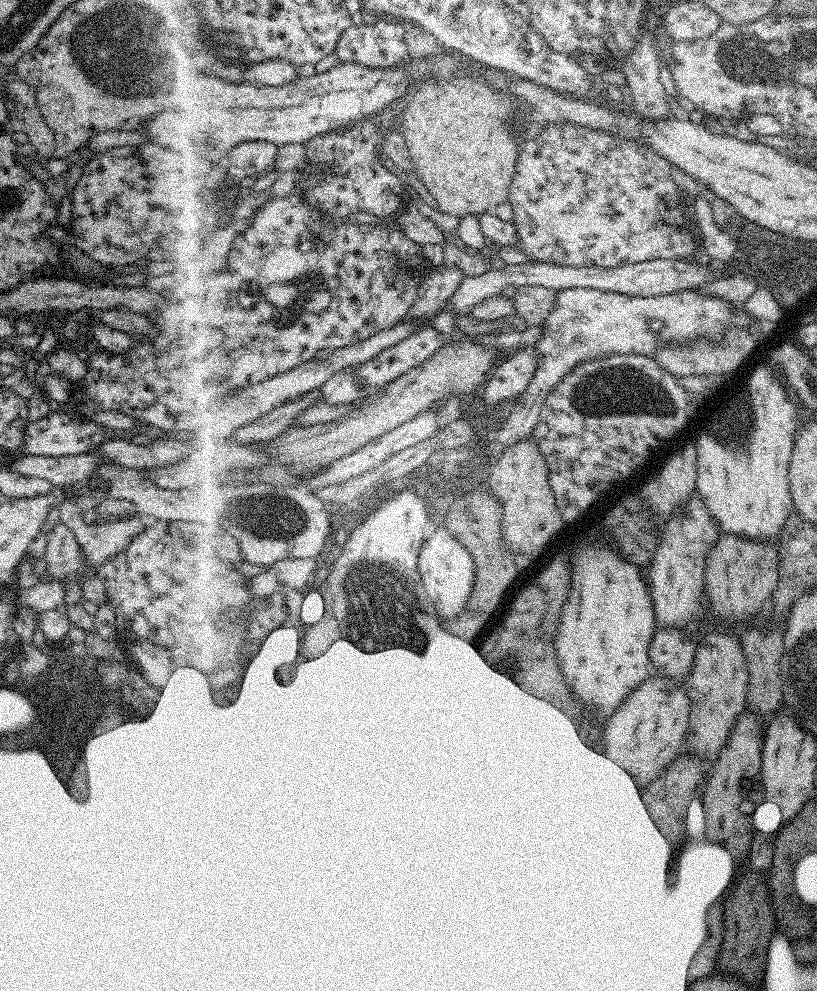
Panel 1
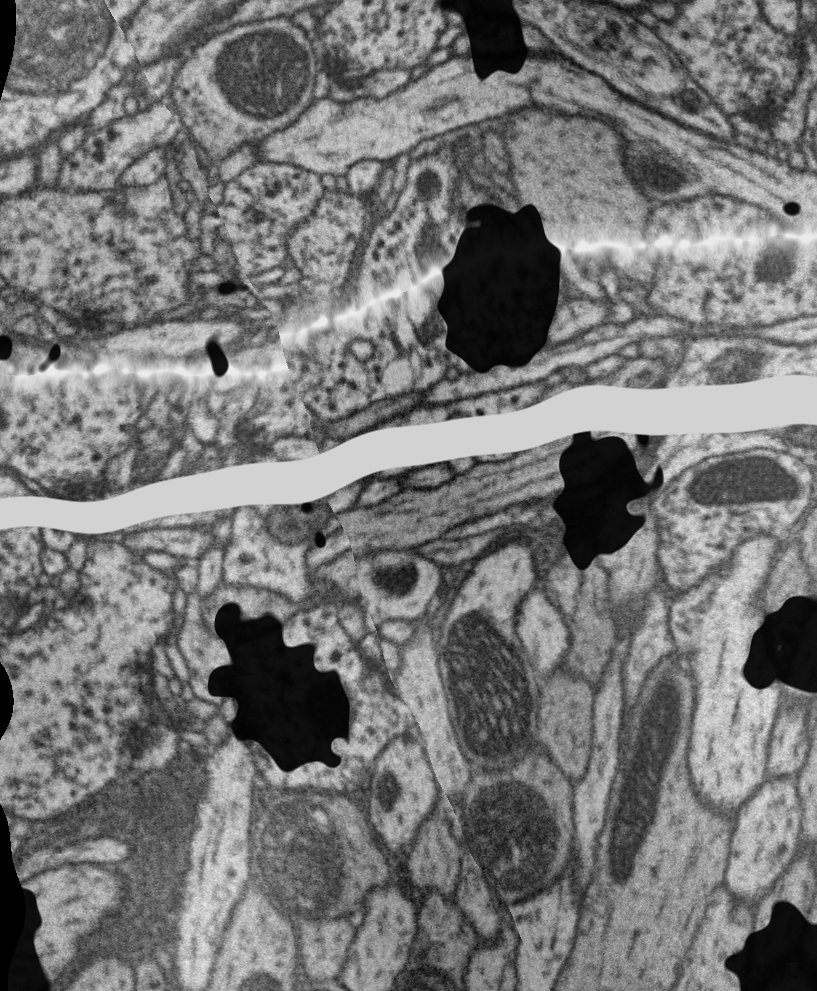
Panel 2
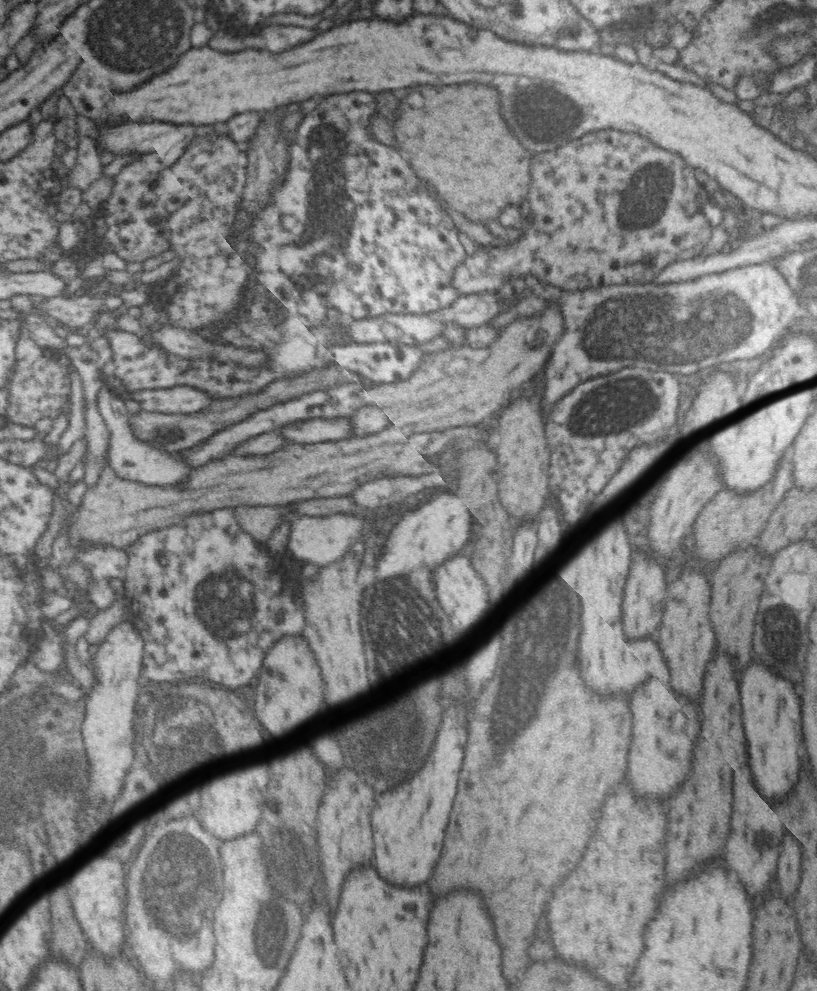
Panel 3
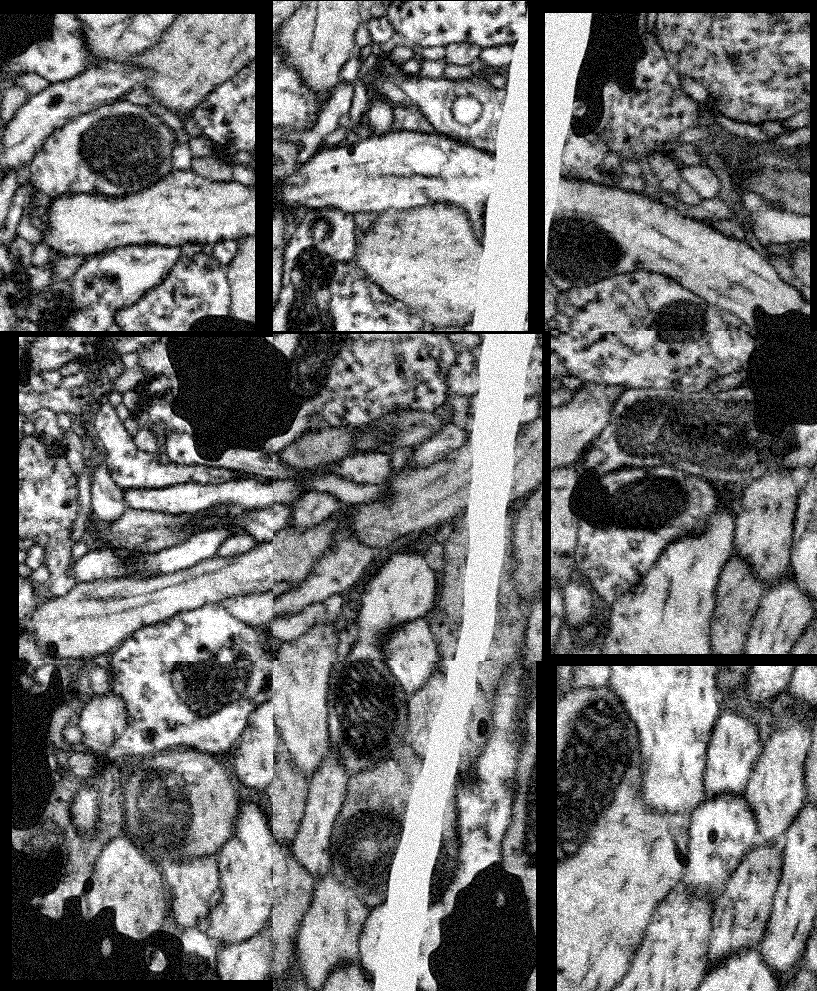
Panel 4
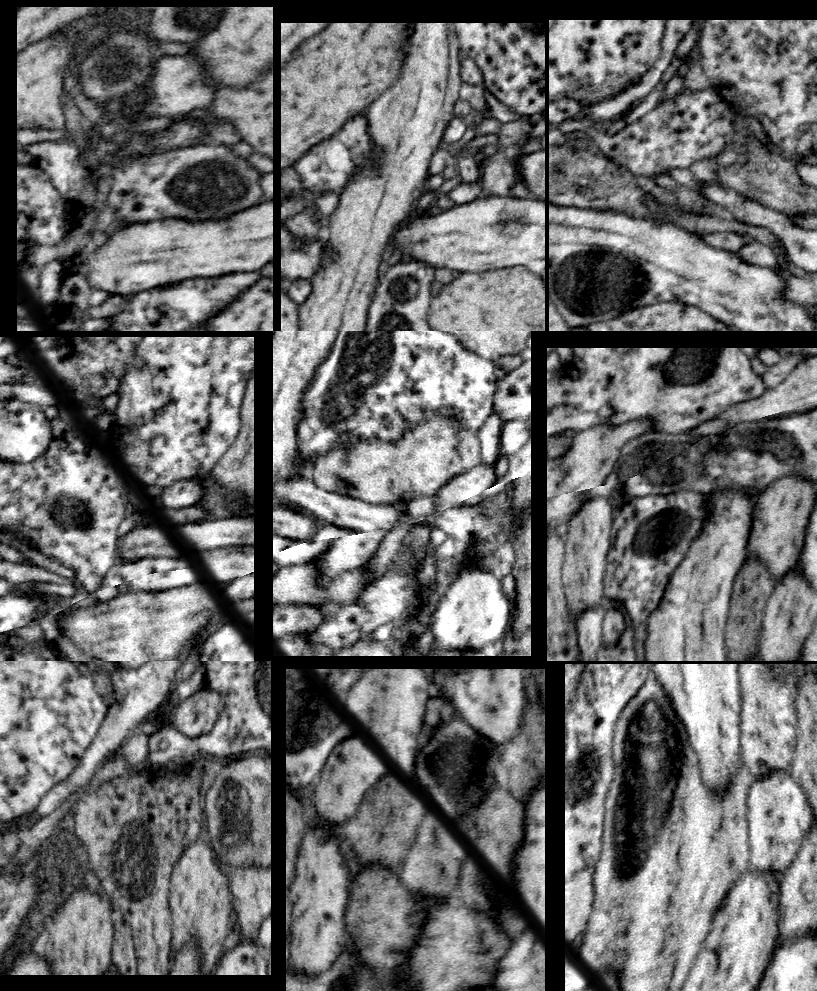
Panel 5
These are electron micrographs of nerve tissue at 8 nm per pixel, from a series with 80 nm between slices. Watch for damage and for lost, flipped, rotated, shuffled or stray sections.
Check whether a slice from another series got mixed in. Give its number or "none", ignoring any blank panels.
none

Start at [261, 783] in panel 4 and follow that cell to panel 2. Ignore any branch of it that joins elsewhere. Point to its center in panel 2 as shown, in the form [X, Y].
[403, 788]

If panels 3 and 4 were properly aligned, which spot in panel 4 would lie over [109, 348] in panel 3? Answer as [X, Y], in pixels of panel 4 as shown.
[112, 446]

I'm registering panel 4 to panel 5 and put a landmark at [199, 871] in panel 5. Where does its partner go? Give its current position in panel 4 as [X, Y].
[125, 856]

